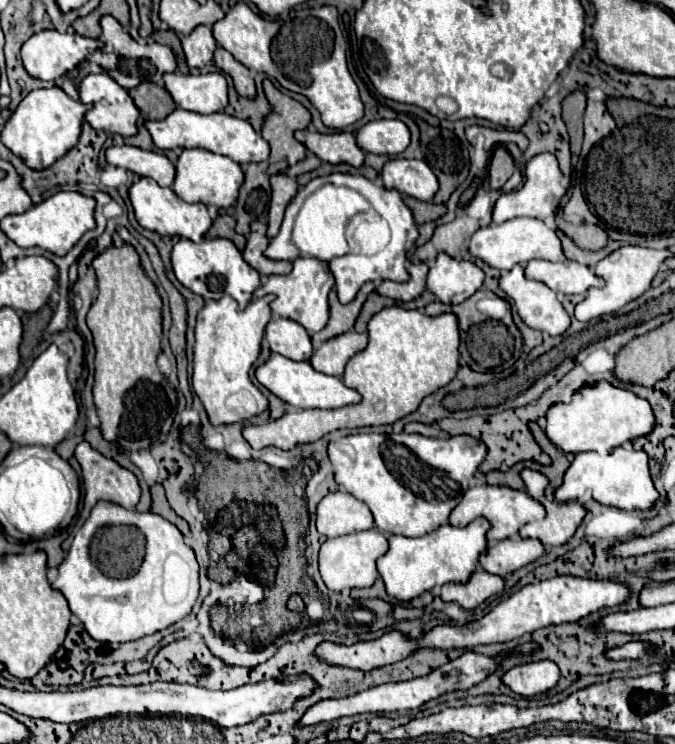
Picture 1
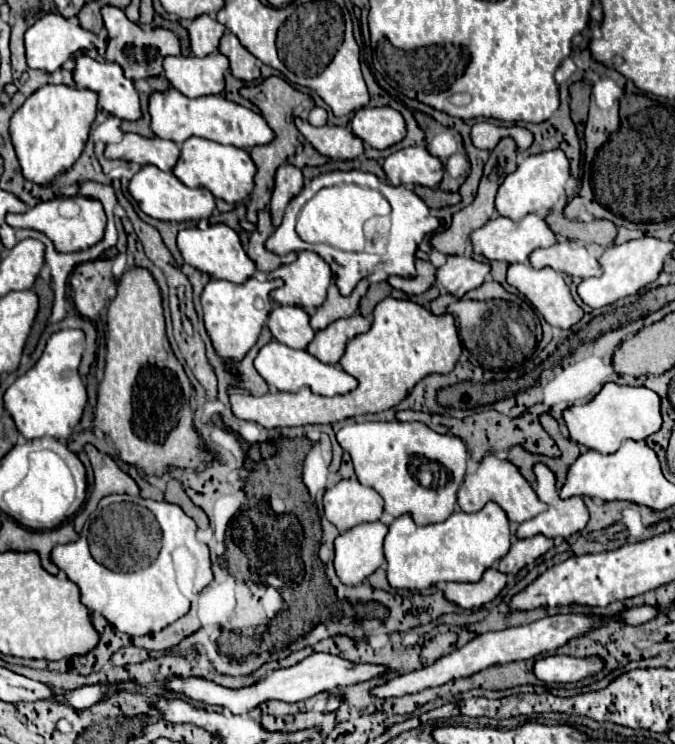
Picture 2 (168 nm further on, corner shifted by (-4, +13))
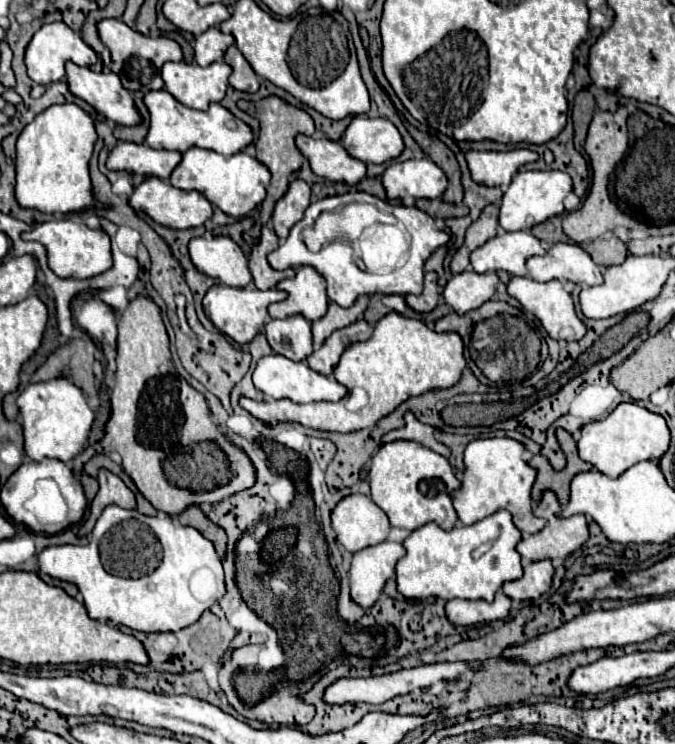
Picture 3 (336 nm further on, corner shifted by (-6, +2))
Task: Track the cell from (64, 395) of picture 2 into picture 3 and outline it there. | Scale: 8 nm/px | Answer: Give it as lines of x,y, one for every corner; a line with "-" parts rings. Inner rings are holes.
56,378
50,382
30,384
18,396
18,406
26,440
24,450
30,460
38,462
44,458
56,458
60,462
70,462
84,450
94,420
94,412
90,410
82,390
74,386
74,382
70,382
68,378

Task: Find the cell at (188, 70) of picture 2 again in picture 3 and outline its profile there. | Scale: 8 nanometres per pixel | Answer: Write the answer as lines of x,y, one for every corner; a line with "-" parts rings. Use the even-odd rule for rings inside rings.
218,60
206,68
186,62
166,62
162,66
164,88
184,106
206,110
212,102
220,102
228,88
232,68

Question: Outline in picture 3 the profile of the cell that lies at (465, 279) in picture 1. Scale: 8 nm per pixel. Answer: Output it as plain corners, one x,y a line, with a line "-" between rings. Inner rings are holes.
462,272
448,280
442,296
456,314
466,314
470,310
476,310
484,302
492,300
496,294
496,286
496,272

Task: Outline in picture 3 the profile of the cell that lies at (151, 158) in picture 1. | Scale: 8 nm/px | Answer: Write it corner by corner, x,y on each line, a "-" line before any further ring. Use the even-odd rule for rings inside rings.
118,142
108,156
108,170
126,170
140,176
156,176
168,180
180,164
182,154
174,150
156,150
148,144

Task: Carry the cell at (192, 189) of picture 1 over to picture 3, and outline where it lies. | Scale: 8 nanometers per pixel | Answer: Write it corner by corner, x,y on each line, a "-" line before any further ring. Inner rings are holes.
188,148
182,154
182,162
174,168
170,184
180,190
198,190
224,214
242,218
252,208
256,208
266,198
266,186
270,182
270,170
246,152
238,152
230,158
224,158
218,152
204,148

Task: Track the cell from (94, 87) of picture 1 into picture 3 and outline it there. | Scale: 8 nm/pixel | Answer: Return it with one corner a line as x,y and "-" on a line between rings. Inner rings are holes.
66,62
66,82
68,82
70,92
76,98
86,100
96,112
104,114
108,120
122,124
122,126
134,126
140,122
140,114
134,106
132,94
120,84
118,74
114,74
114,72
92,72
90,68
82,68
82,66
76,66
74,62

